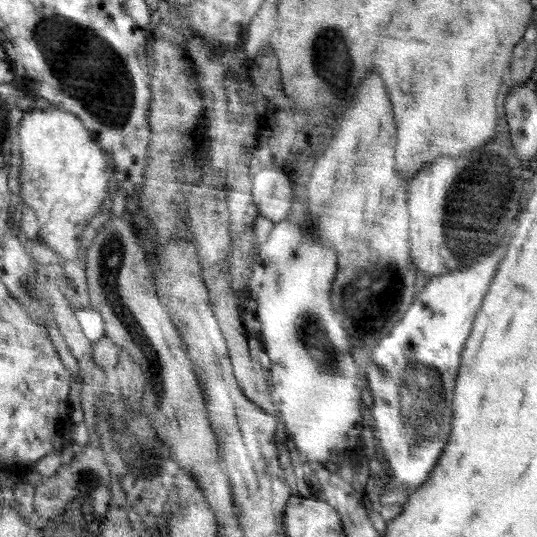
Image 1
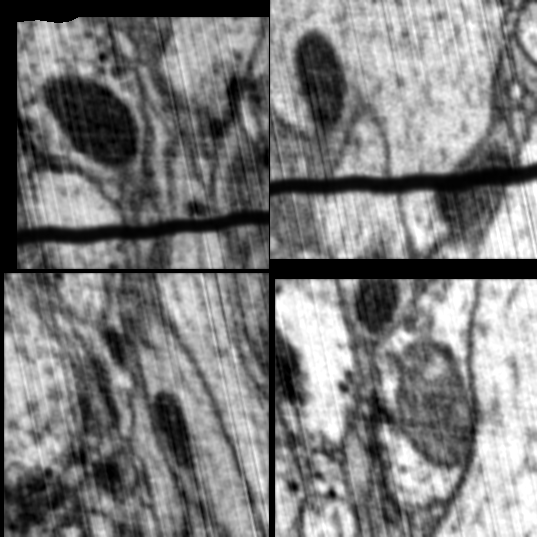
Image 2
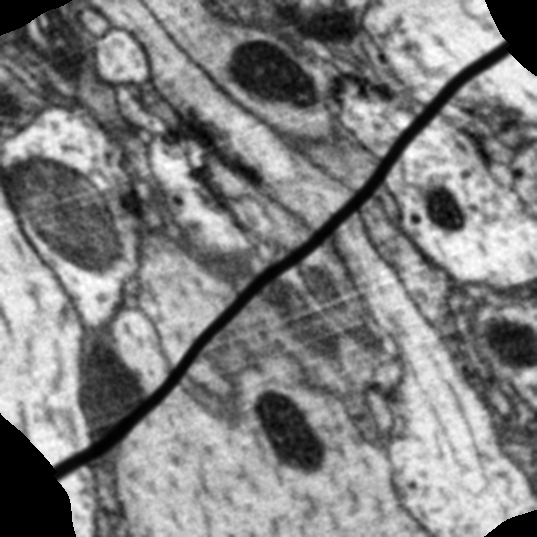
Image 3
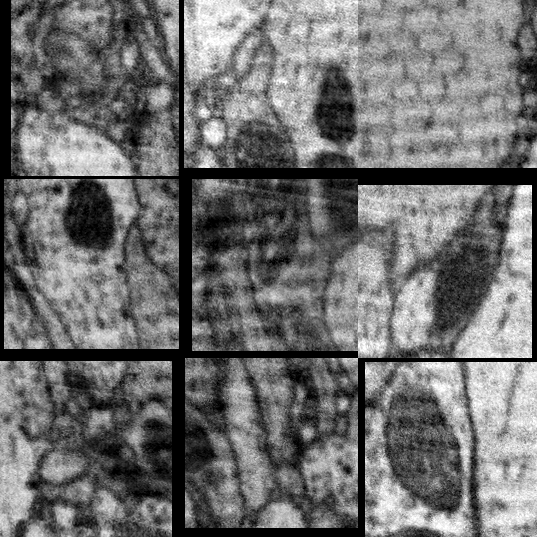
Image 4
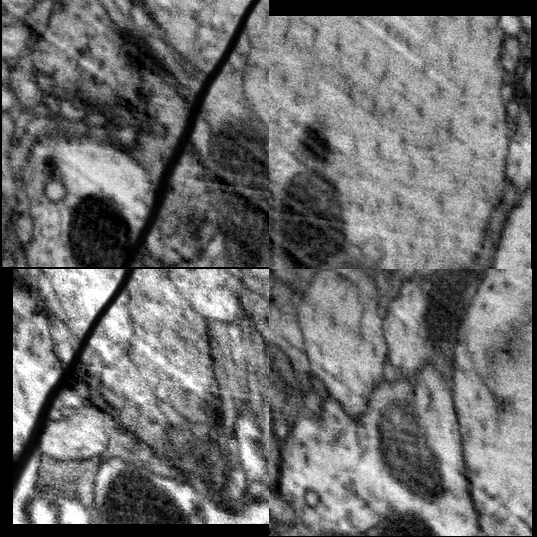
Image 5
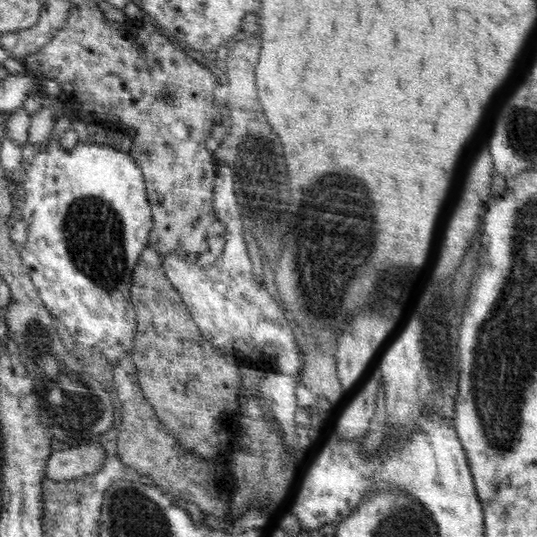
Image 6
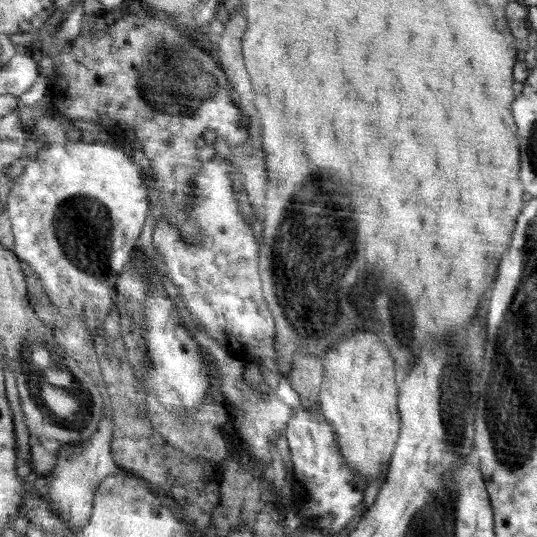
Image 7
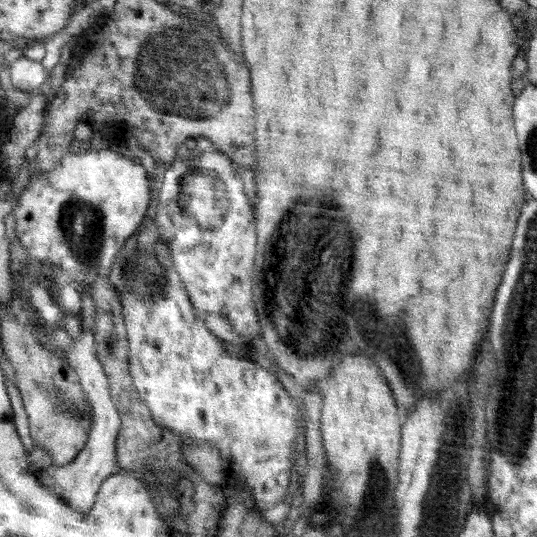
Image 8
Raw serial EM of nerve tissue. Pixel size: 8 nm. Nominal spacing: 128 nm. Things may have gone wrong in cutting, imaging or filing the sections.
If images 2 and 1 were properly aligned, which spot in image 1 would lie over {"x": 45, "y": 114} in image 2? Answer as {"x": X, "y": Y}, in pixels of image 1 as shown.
{"x": 43, "y": 60}

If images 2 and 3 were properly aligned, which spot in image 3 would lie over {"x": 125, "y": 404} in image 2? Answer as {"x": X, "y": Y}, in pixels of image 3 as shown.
{"x": 345, "y": 86}

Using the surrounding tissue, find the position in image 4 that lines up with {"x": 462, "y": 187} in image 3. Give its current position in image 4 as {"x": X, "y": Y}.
{"x": 61, "y": 213}

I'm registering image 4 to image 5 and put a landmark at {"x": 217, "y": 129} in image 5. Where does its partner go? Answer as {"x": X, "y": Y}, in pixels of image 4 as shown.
{"x": 233, "y": 127}

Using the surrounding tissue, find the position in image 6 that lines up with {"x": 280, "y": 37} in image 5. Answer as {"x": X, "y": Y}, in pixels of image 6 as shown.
{"x": 310, "y": 35}

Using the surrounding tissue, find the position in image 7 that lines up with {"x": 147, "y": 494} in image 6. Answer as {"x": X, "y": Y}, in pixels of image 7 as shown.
{"x": 138, "y": 489}

